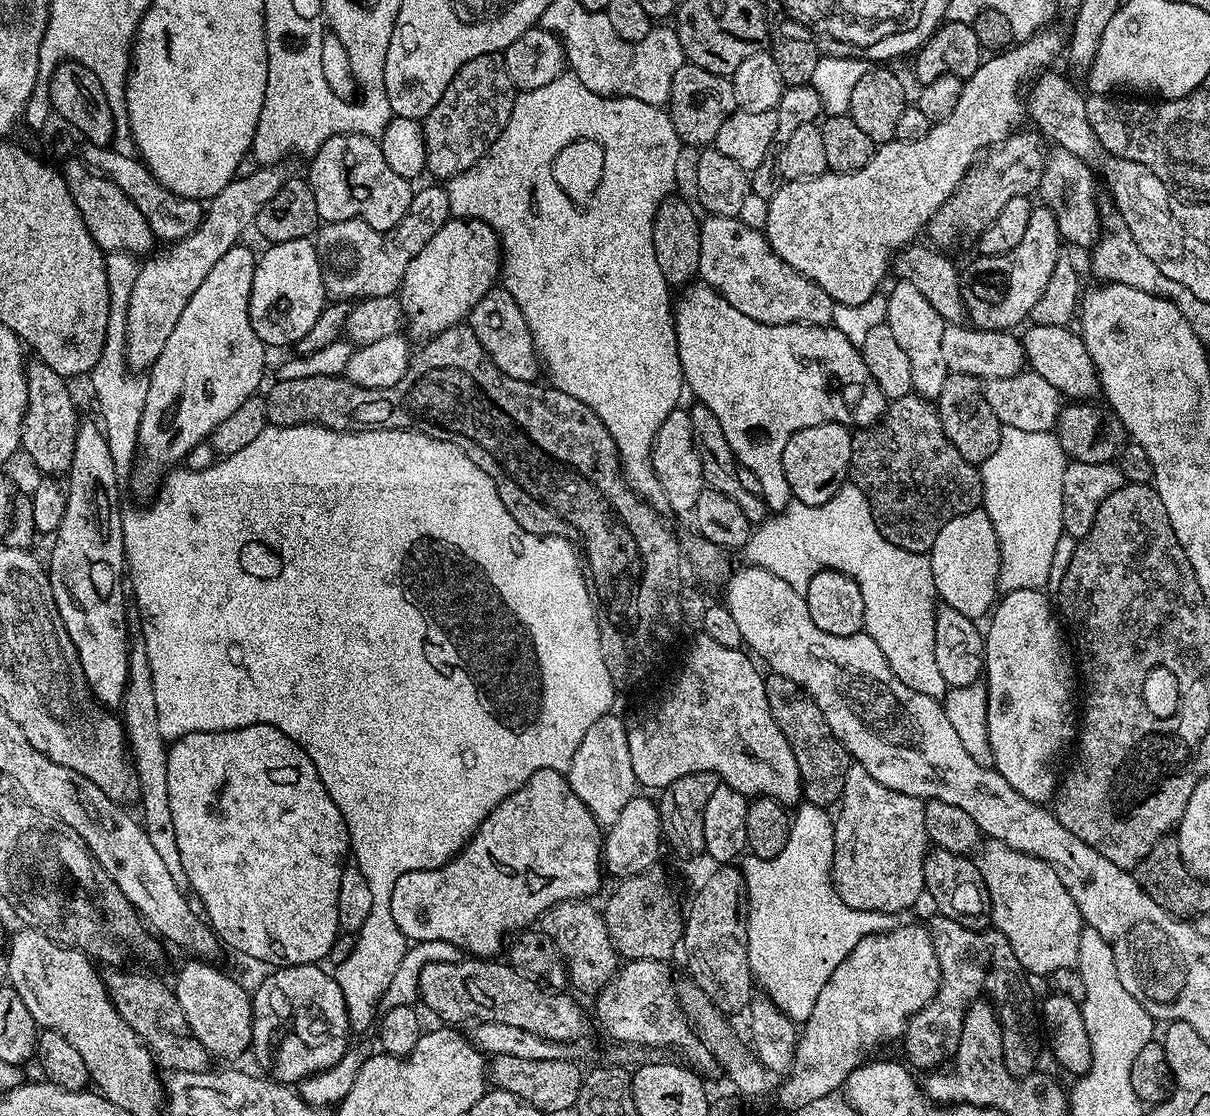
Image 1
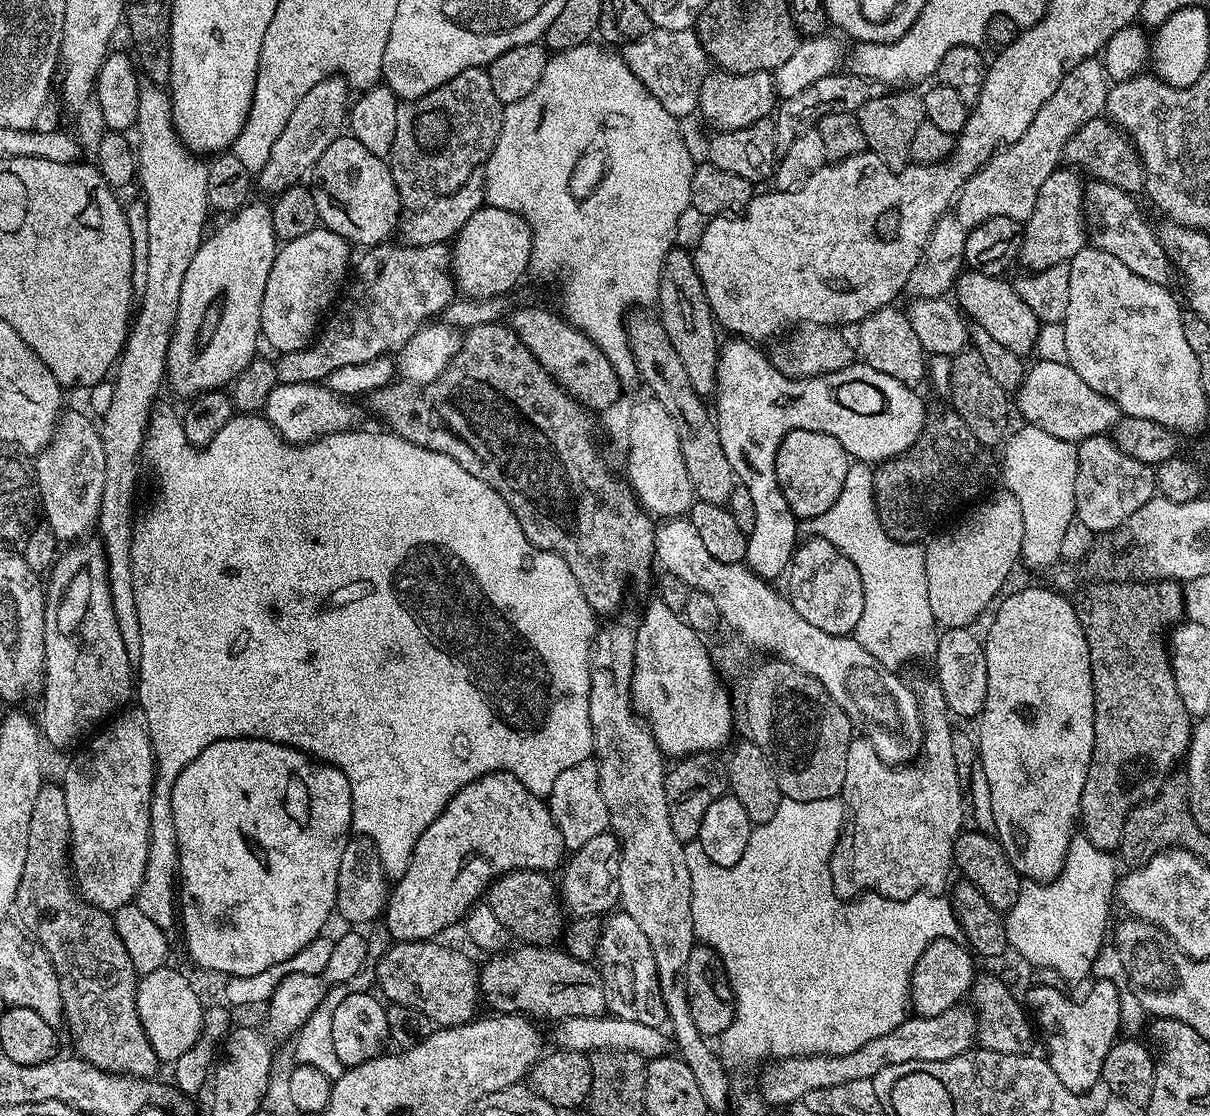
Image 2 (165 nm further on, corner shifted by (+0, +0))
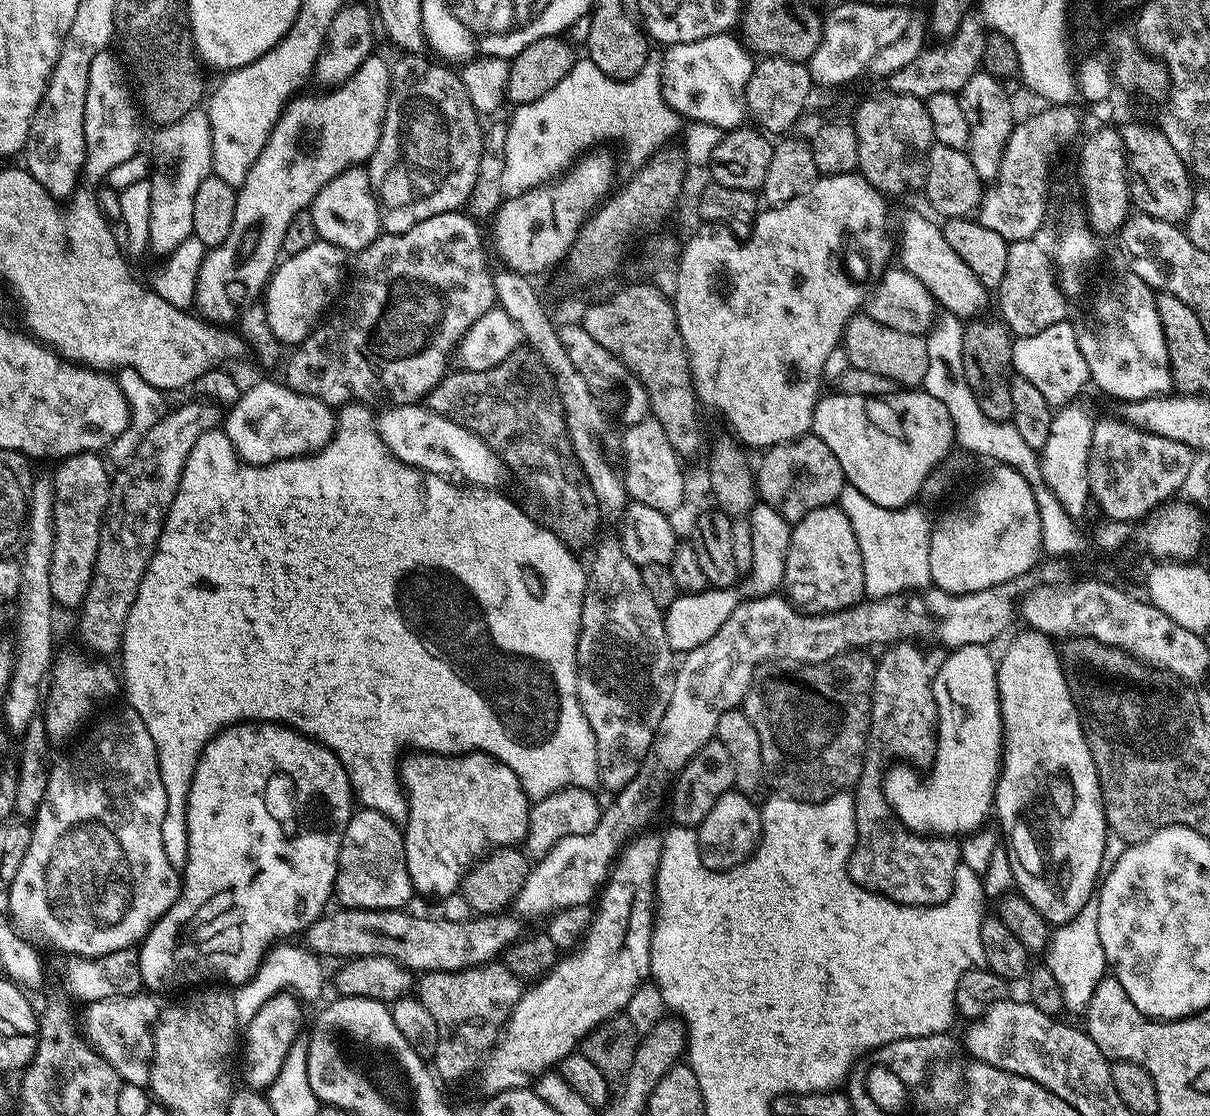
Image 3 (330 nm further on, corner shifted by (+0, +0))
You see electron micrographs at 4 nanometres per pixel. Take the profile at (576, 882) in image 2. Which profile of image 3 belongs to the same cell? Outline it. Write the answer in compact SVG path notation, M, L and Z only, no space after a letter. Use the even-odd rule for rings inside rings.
M340 908L335 911L329 911L320 916L306 930L306 937L308 936L306 947L315 952L317 956L321 958L327 958L327 956L340 956L339 958L386 956L394 958L406 968L420 974L457 972L463 968L475 968L477 964L493 963L497 958L503 957L505 949L519 940L522 935L521 921L512 914L476 914L471 917L473 920L435 920L432 916L411 916L408 910L398 908L387 908L386 910Z

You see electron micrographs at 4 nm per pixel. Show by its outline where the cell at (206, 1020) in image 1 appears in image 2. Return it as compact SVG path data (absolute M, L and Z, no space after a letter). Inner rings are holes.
M165 966L154 970L150 974L140 976L136 986L136 1009L140 1015L142 1026L148 1035L150 1046L154 1046L154 1054L162 1062L175 1062L182 1054L186 1054L195 1046L203 1030L205 1002L200 1001L196 988L173 966Z

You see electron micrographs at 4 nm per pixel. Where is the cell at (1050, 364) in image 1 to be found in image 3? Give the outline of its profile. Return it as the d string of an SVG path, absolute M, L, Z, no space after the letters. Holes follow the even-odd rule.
M912 212L901 222L900 232L898 228L899 267L914 274L914 278L918 278L918 282L922 282L922 286L932 292L945 313L961 318L987 313L984 311L988 308L989 289L984 288L982 282L978 282L978 274L974 274L974 270L970 270L970 266L966 266L966 262L954 254L950 242L946 242L943 227L931 215L928 216Z

